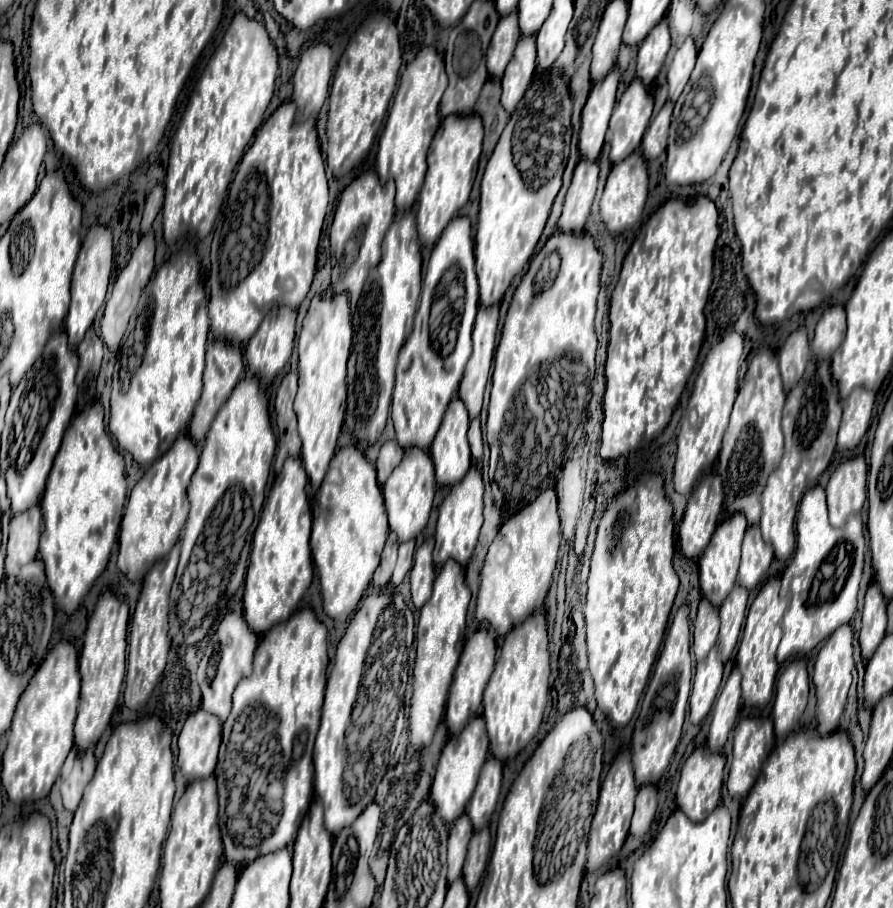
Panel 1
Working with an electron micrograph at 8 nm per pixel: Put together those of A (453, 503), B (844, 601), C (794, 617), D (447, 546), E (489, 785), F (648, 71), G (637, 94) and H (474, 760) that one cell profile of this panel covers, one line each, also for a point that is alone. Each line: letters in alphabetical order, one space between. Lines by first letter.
A D
B C
E
F
G
H

